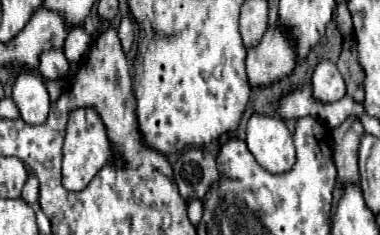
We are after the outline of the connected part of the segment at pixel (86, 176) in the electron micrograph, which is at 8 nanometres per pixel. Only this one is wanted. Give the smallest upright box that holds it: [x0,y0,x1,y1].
[62,108,112,190]

